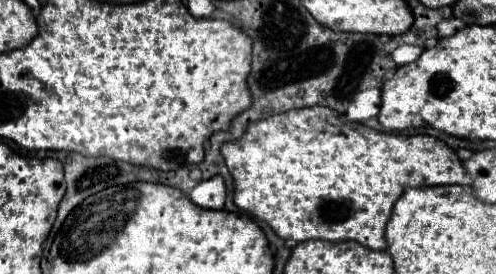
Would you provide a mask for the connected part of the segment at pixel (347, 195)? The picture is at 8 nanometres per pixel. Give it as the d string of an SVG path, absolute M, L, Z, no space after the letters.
M325 106L289 110L251 124L243 138L223 148L223 158L235 180L235 204L251 216L265 220L281 238L293 238L297 242L355 240L371 250L387 248L385 226L391 218L393 204L405 188L437 184L463 186L473 182L455 150L443 140L427 134L395 136L377 132L359 122L351 124L343 114Z

